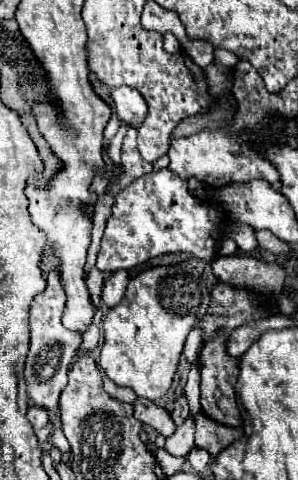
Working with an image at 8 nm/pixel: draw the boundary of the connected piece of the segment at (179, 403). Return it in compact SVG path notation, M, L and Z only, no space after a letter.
M183 394L183 396L179 396L179 398L175 400L175 410L173 410L171 418L173 418L175 426L181 426L189 416L191 416L191 414L189 414L189 404L187 404L187 398L185 398L185 394Z

